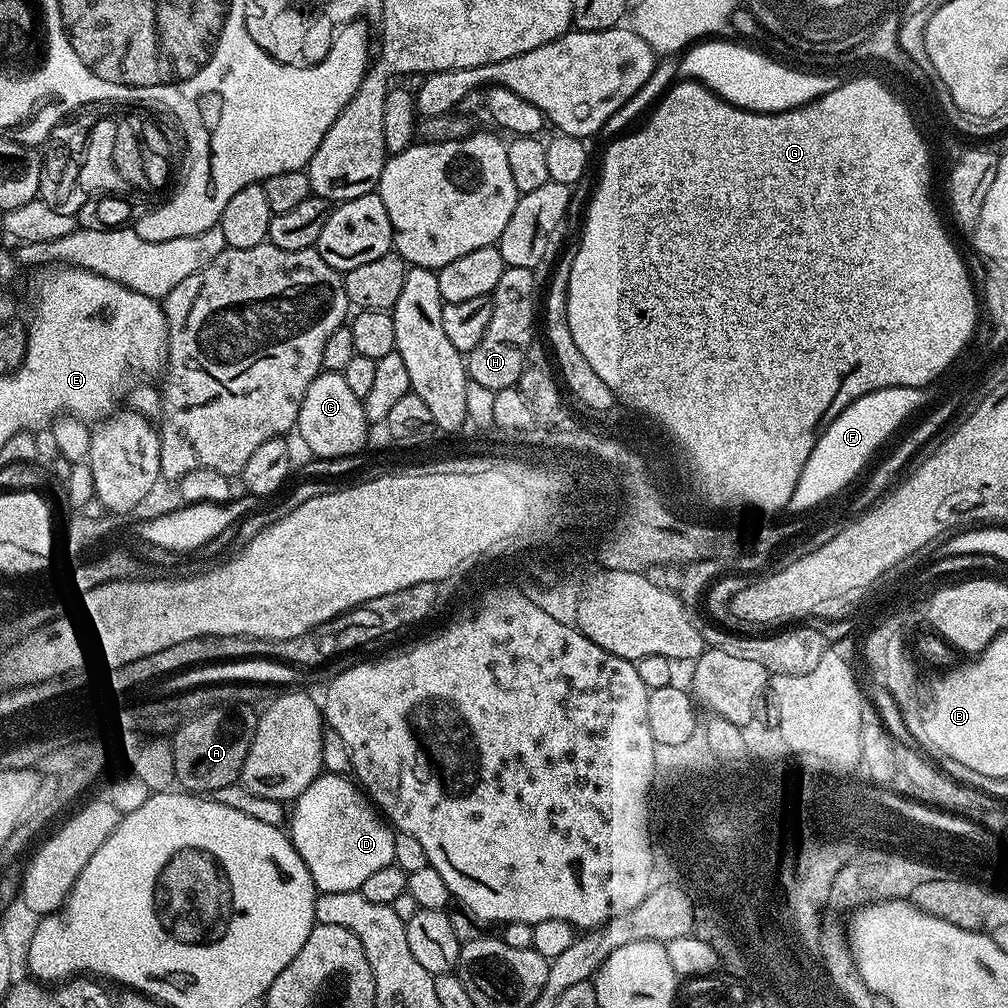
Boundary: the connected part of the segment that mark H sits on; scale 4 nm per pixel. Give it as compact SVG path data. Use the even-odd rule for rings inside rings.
M505 267L502 278L498 278L498 286L490 297L492 313L490 323L486 325L486 334L482 334L474 350L466 353L471 383L486 386L486 390L494 393L517 387L526 362L527 348L534 341L532 331L538 328L536 275L530 268Z

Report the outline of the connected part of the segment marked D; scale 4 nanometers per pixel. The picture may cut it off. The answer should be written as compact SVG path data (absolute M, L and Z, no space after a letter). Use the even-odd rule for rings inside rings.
M324 772L314 782L310 782L310 786L306 786L306 790L302 790L302 794L296 797L290 808L290 824L292 820L292 828L290 827L290 835L292 844L298 850L298 854L302 858L302 862L306 862L306 870L310 870L310 878L314 878L317 893L321 892L354 892L361 886L362 882L366 882L366 878L371 878L378 870L382 870L382 866L393 863L394 861L394 832L391 827L382 819L381 813L377 811L367 795L351 779L348 781L347 775L339 772Z

